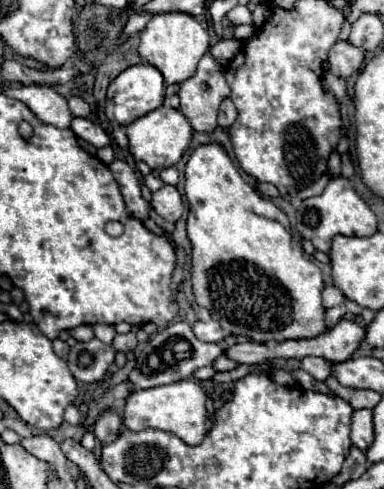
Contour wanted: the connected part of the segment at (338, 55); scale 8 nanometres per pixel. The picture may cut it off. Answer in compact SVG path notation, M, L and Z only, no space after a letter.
M339 41L329 51L331 73L339 75L339 77L345 77L345 79L355 75L361 69L363 59L365 59L365 51L361 47L351 45L349 41Z

